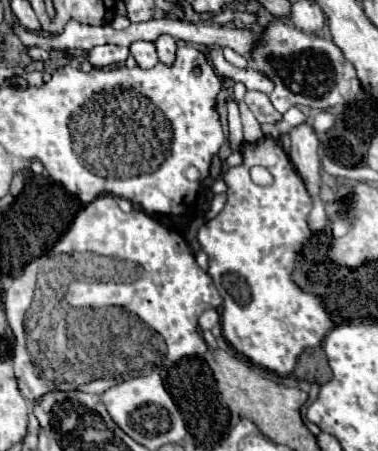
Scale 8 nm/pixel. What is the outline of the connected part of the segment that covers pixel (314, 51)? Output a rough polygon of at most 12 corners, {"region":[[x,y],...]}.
{"region":[[280,19],[252,61],[280,113],[330,109],[360,91],[330,39]]}

